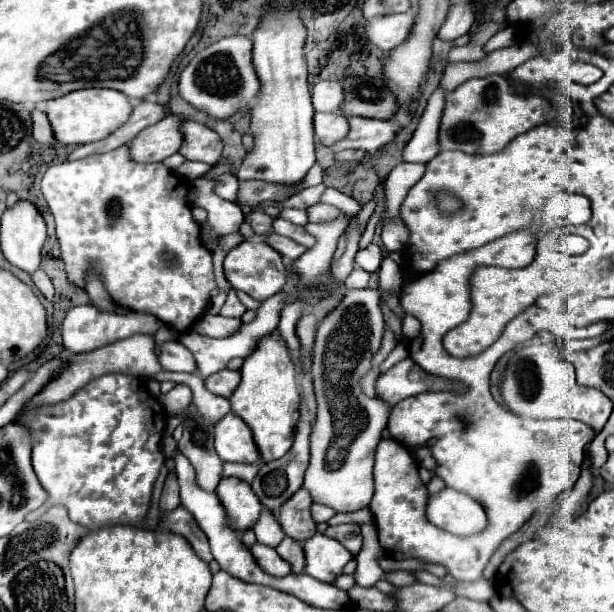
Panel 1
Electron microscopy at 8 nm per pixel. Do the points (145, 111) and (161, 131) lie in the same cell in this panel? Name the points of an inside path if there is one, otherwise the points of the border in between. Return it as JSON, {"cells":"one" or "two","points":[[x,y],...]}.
{"cells":"two","points":[[127,145],[144,128],[163,120],[167,113]]}

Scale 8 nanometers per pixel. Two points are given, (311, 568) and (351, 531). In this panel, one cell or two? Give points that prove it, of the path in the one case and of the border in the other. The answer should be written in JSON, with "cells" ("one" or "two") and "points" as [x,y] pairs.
{"cells":"two","points":[[323,534],[326,536],[330,536],[330,538],[335,538],[336,540],[339,540],[355,557]]}

